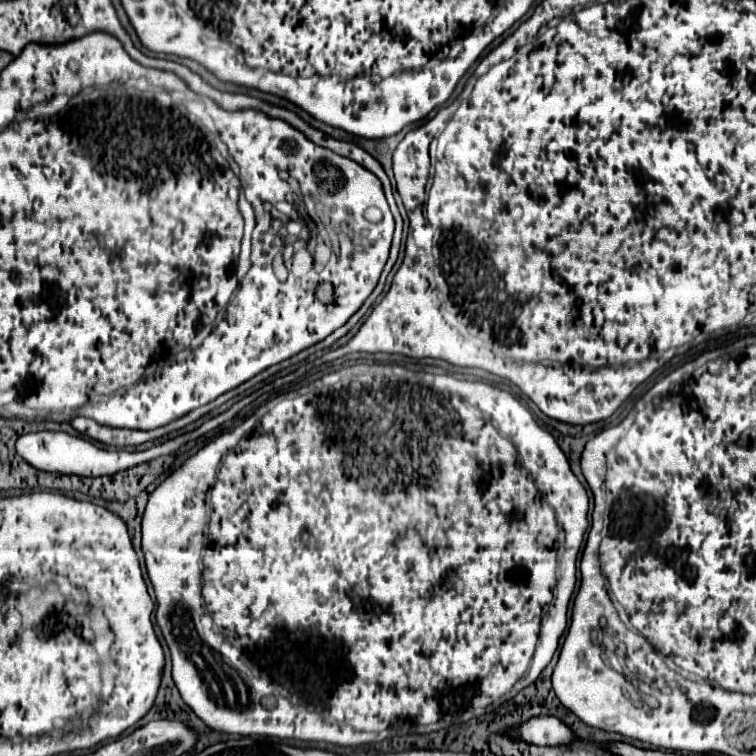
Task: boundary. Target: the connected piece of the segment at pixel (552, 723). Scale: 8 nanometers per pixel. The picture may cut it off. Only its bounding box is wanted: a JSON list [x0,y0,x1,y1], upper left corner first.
[509,717,573,745]

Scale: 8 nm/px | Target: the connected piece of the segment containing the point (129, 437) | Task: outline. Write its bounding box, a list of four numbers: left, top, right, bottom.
[71,407,209,447]

